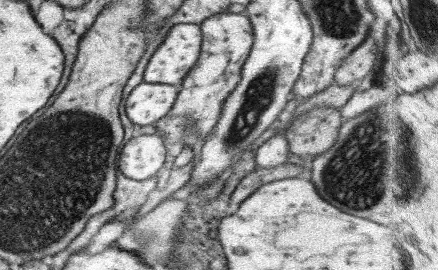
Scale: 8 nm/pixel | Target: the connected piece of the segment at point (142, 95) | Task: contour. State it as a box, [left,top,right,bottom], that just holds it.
[125,81,178,125]

